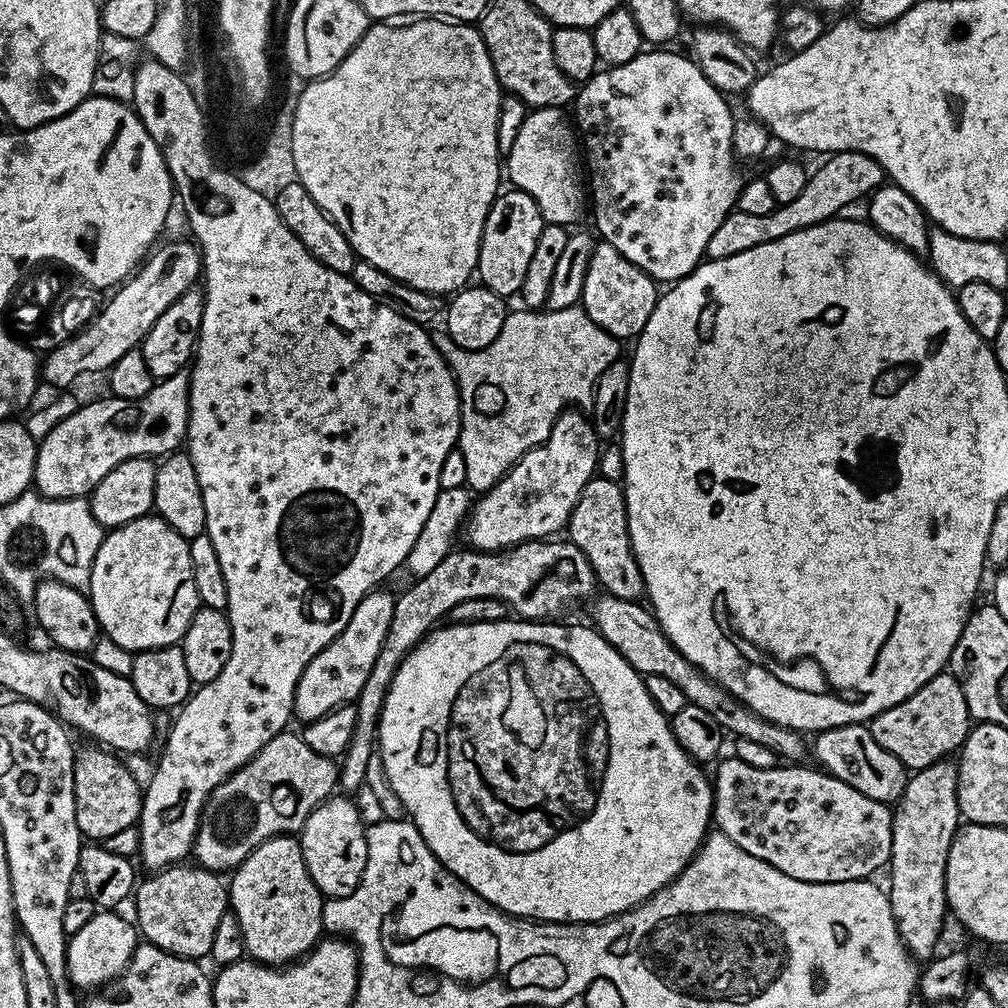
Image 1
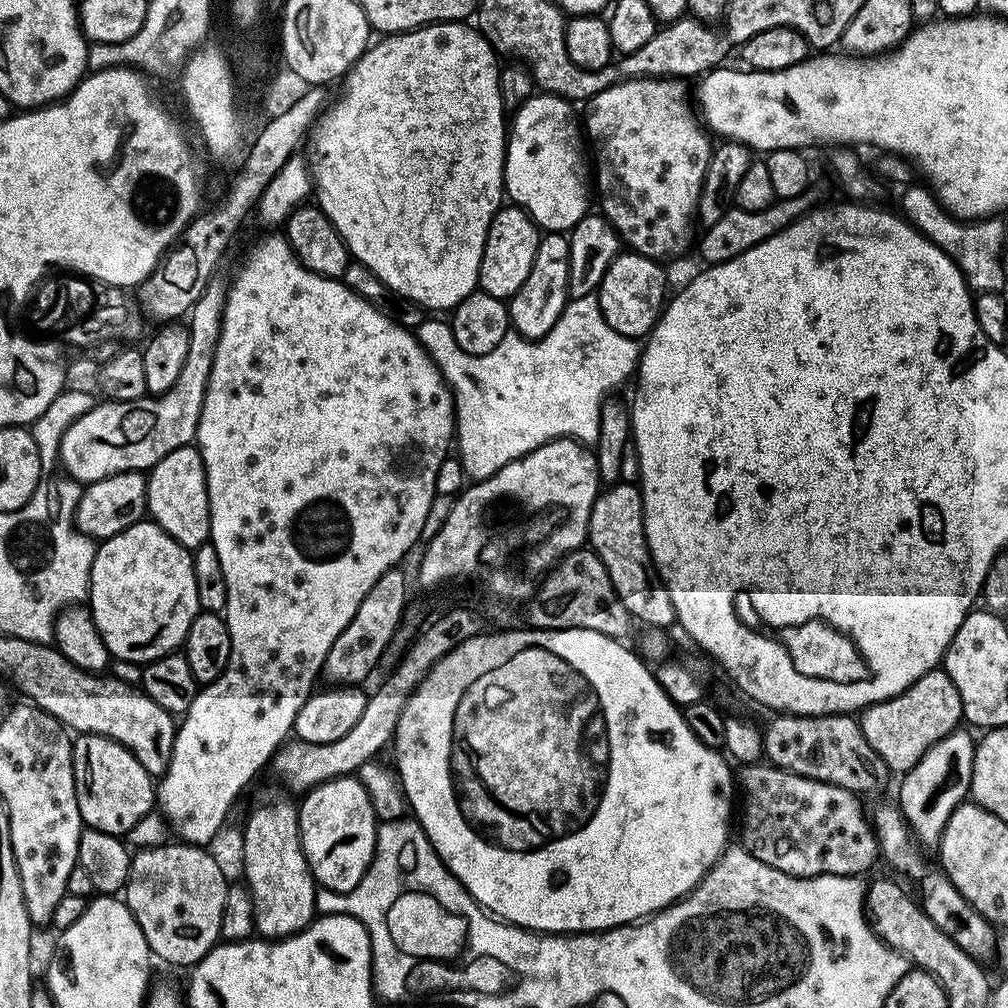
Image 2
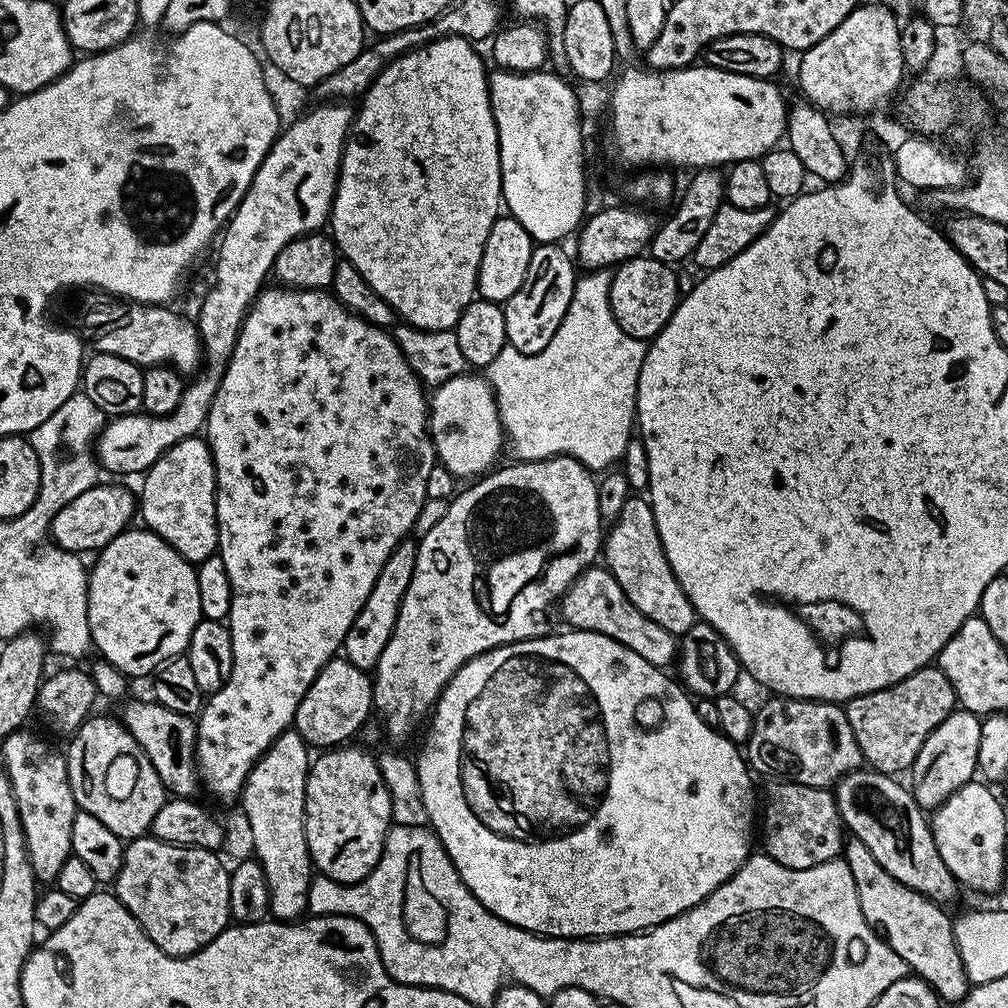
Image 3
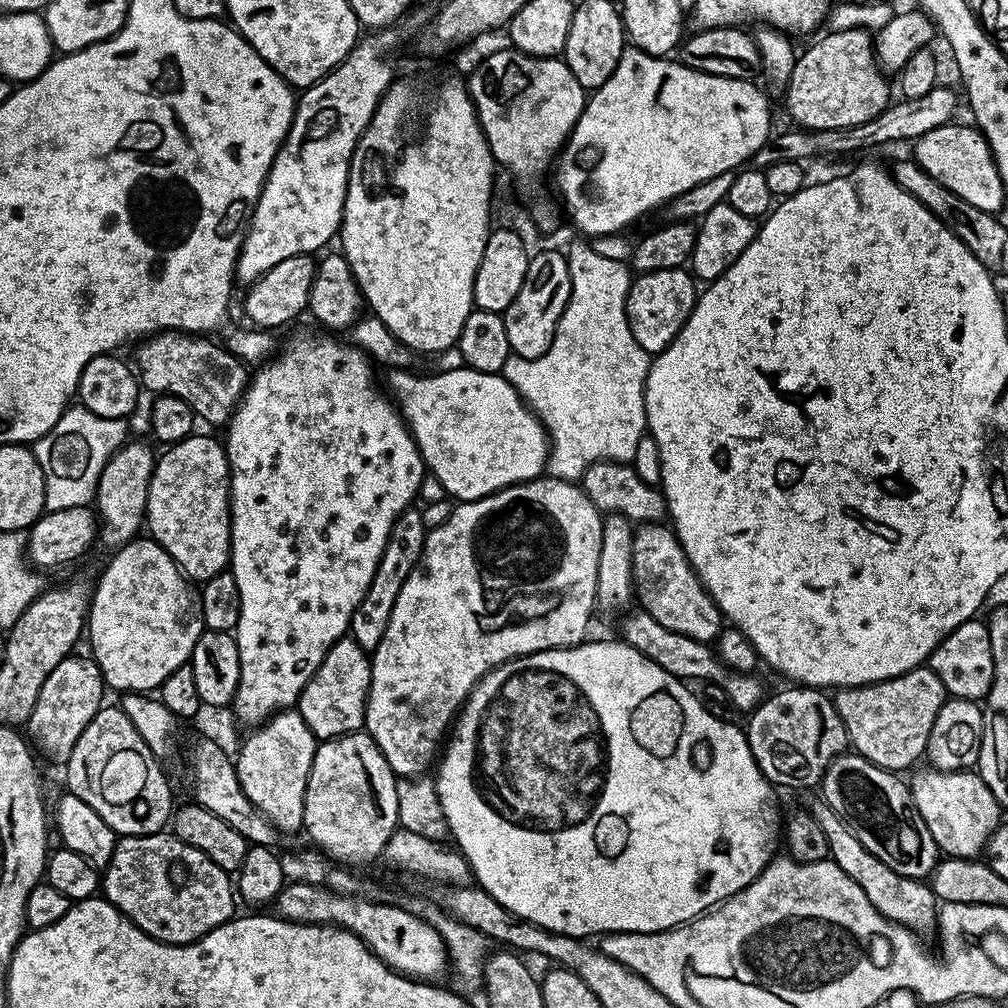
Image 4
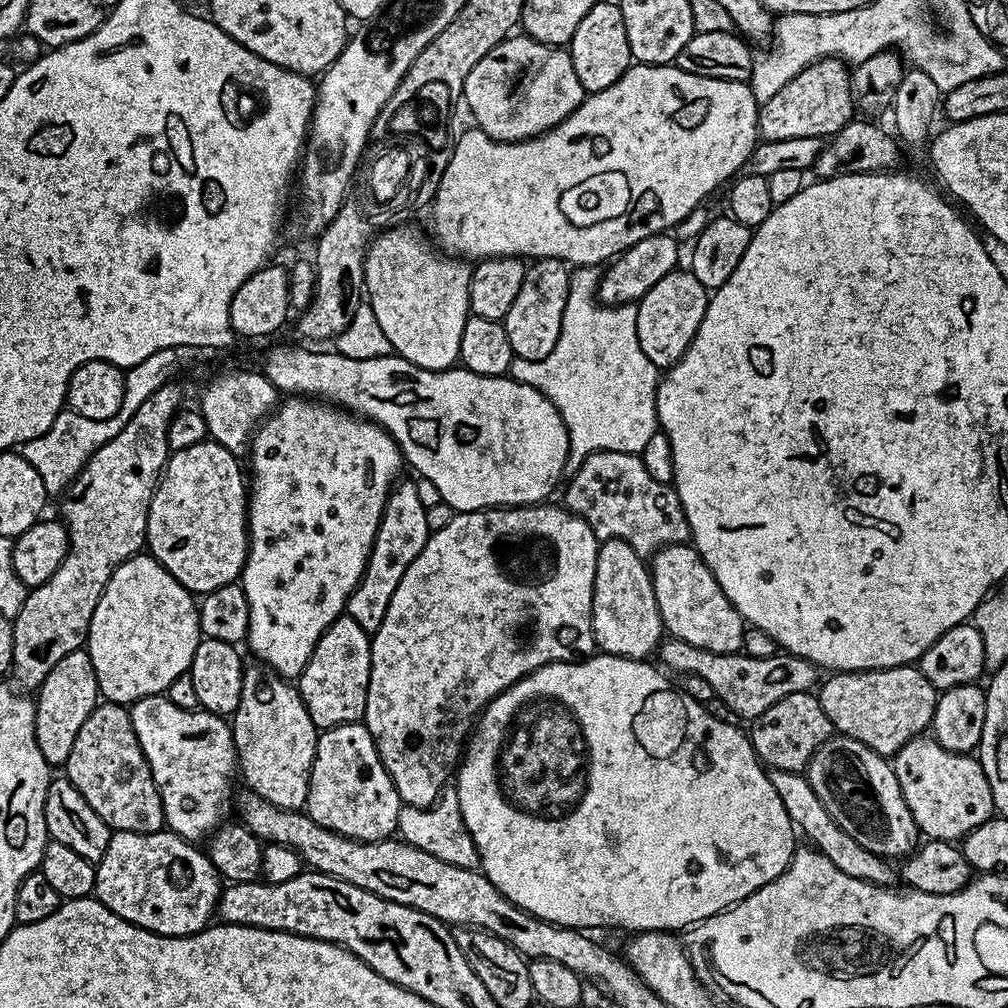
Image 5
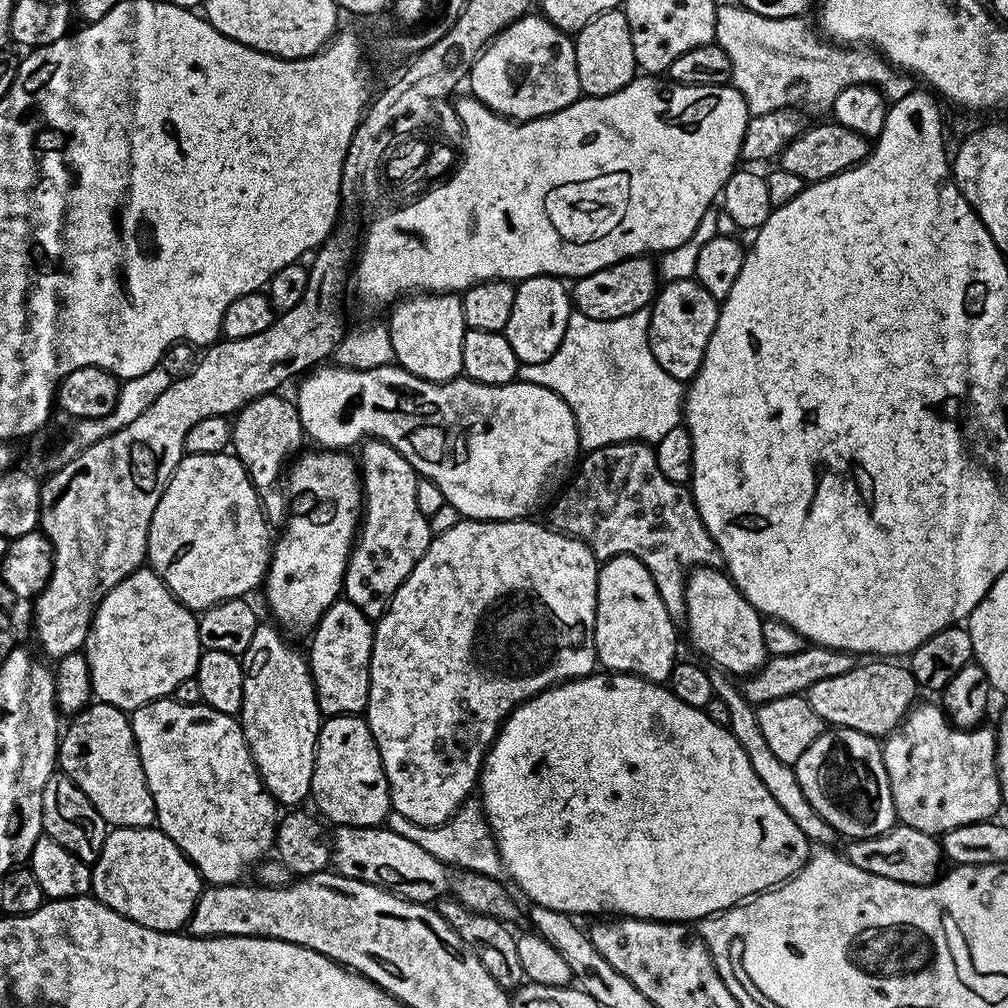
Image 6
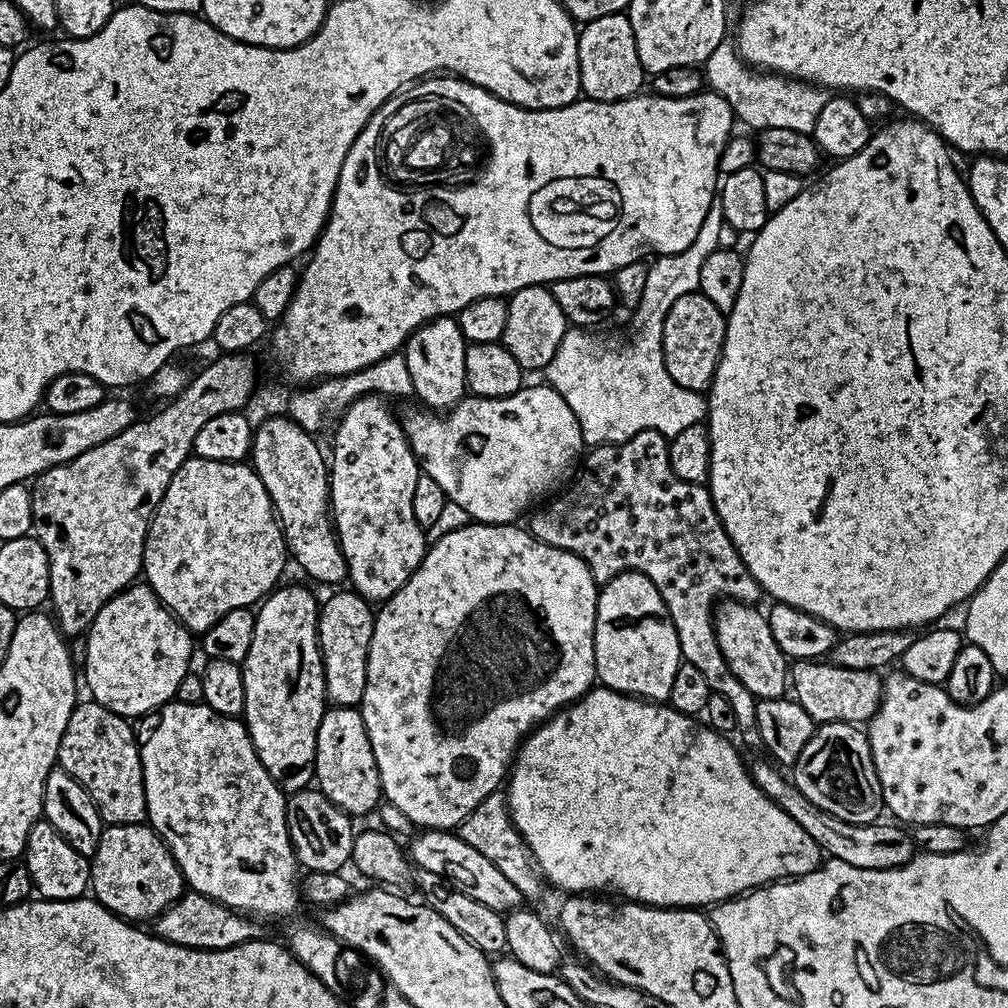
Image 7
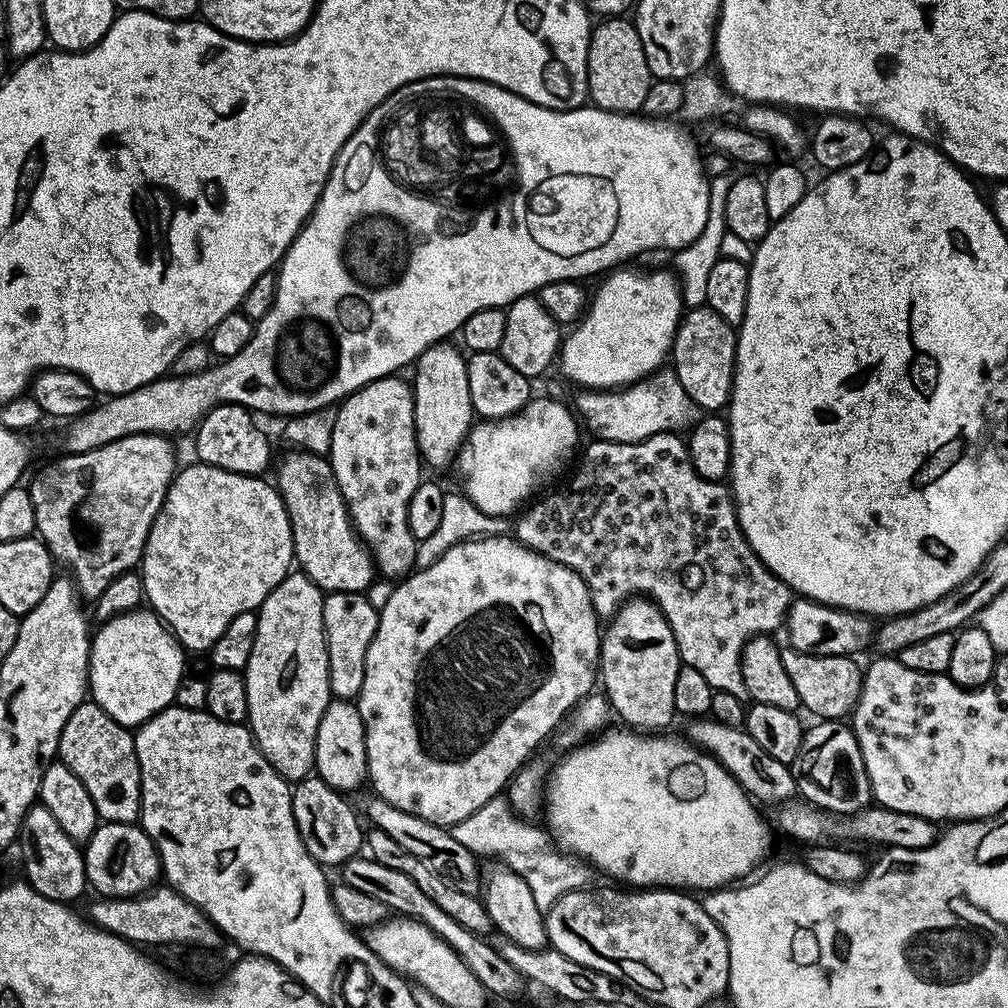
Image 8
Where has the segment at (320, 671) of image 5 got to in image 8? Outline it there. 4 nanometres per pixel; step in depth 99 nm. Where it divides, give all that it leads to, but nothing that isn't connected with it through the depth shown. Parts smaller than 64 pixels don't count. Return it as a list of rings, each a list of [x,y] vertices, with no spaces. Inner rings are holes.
[[[329,592],[324,597],[324,637],[328,651],[328,685],[337,700],[355,701],[362,690],[362,678],[366,678],[366,650],[378,630],[380,613],[370,604],[363,592]]]

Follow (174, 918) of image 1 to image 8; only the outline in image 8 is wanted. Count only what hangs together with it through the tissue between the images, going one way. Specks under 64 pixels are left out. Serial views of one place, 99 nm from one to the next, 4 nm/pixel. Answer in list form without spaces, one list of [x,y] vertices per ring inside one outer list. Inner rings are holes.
[[[101,823],[86,842],[83,853],[84,869],[91,891],[93,888],[96,894],[104,898],[138,896],[153,887],[162,876],[158,850],[139,823]]]

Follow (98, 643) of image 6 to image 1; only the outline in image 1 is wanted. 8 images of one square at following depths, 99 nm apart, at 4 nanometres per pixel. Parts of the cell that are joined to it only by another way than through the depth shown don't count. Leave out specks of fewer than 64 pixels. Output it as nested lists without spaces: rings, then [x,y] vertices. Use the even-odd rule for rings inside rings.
[[[155,514],[140,516],[126,522],[121,528],[111,529],[105,535],[94,558],[86,595],[91,600],[99,631],[133,654],[180,644],[194,614],[202,607],[192,577],[188,541]]]

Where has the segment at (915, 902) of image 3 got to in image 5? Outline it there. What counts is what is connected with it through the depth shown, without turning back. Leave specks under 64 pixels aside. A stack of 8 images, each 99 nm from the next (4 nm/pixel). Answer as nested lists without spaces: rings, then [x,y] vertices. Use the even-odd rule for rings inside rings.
[[[771,769],[768,772],[770,782],[774,786],[774,791],[778,793],[778,798],[782,798],[782,806],[786,806],[786,814],[792,819],[793,825],[802,833],[815,848],[822,853],[842,874],[850,874],[850,878],[858,878],[862,882],[870,882],[881,886],[892,886],[897,883],[898,872],[895,867],[891,868],[889,861],[876,852],[866,850],[866,846],[858,846],[834,818],[830,818],[830,810],[822,806],[818,794],[814,794],[814,786],[810,786],[807,775],[799,772],[787,772],[786,770]]]

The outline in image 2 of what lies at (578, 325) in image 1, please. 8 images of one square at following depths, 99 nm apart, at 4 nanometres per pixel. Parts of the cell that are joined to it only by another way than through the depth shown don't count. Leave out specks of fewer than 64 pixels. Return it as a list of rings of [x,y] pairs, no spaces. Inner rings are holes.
[[[595,295],[571,297],[568,303],[565,304],[564,313],[558,318],[558,322],[554,322],[552,329],[540,340],[526,340],[523,336],[510,330],[502,338],[502,342],[498,342],[498,346],[494,346],[494,350],[490,350],[490,354],[482,354],[481,356],[471,356],[460,349],[452,333],[451,323],[449,323],[447,319],[421,319],[420,325],[418,325],[414,331],[417,342],[428,351],[432,361],[440,367],[440,373],[444,375],[444,379],[448,381],[448,387],[451,388],[454,393],[454,440],[458,448],[460,444],[458,459],[464,468],[465,477],[472,482],[490,478],[495,472],[502,470],[502,466],[506,466],[510,462],[522,458],[528,452],[532,452],[538,446],[542,446],[551,440],[571,438],[573,440],[579,440],[582,444],[589,446],[595,445],[596,440],[599,438],[600,411],[603,410],[606,403],[604,392],[614,391],[628,375],[631,377],[633,373],[637,371],[641,354],[641,349],[638,347],[637,341],[633,339],[633,337],[618,334],[618,330],[614,330],[609,326],[600,309],[600,301]]]

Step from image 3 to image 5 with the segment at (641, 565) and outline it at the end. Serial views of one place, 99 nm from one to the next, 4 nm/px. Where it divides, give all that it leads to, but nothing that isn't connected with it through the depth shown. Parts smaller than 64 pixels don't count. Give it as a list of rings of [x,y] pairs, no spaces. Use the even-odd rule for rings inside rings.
[[[685,542],[661,548],[651,557],[650,571],[663,631],[671,639],[690,642],[690,646],[698,646],[714,654],[730,654],[743,649],[746,622],[730,598],[722,594],[722,586],[718,586],[695,546]]]

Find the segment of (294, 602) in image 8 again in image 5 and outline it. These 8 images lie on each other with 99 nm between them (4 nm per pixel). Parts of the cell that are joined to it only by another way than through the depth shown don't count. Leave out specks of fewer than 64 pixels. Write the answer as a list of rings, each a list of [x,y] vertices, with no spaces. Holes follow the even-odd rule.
[[[263,666],[245,667],[242,698],[230,717],[238,772],[254,794],[279,808],[300,810],[307,805],[318,730],[295,683]]]

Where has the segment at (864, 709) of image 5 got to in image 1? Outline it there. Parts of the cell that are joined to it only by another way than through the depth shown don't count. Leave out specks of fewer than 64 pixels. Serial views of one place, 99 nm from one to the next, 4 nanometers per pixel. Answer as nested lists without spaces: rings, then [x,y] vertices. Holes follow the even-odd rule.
[[[945,670],[930,678],[922,690],[914,690],[906,702],[898,702],[898,706],[882,710],[882,714],[870,721],[870,727],[874,742],[878,742],[882,750],[890,750],[890,754],[894,754],[905,768],[925,768],[959,753],[964,744],[970,731],[966,694],[951,671]]]

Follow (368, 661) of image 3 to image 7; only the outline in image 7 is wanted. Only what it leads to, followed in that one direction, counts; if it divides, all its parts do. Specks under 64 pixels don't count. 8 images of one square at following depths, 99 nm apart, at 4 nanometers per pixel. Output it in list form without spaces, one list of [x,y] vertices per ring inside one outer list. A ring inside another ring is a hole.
[[[368,394],[348,405],[339,417],[335,425],[336,437],[332,440],[332,456],[330,452],[330,516],[334,521],[334,531],[336,539],[340,542],[340,549],[344,555],[344,561],[348,567],[348,580],[351,587],[363,600],[369,602],[383,602],[398,594],[402,590],[405,582],[414,574],[414,570],[422,562],[426,551],[426,532],[414,516],[414,486],[421,476],[420,465],[416,462],[416,456],[412,453],[412,446],[408,442],[408,437],[404,434],[403,423],[399,419],[392,417],[392,412],[384,404],[385,401],[379,395]]]

